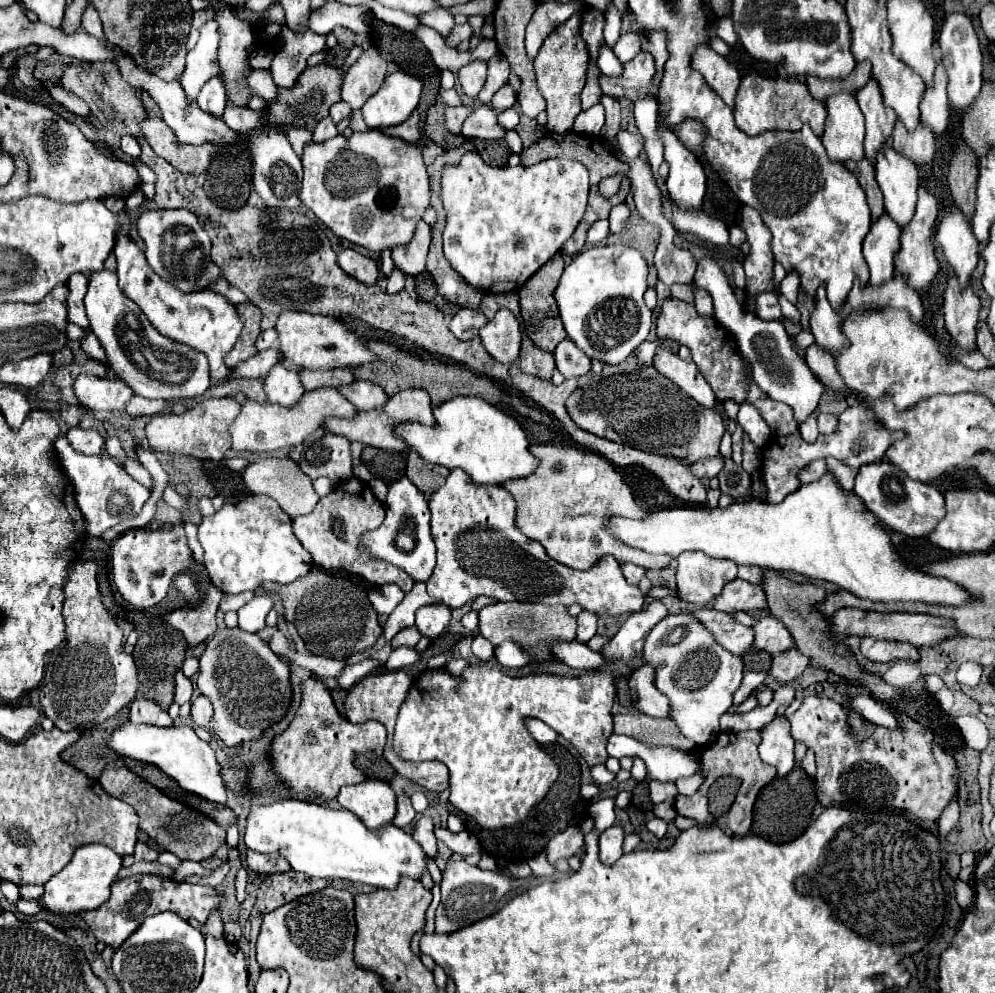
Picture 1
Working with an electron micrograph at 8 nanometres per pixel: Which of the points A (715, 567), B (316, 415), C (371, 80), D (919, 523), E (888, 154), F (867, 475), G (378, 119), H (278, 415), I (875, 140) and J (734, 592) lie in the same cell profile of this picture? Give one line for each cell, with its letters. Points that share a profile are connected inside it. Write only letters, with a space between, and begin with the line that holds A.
A
B H
C
D F
E
G
I
J

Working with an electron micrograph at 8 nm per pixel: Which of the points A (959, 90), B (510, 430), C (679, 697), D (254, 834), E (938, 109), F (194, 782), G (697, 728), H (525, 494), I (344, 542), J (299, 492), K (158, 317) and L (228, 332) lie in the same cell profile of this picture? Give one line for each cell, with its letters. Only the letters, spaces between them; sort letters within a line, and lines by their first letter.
A
B
C G
D
E
F
H
I
J
K L

